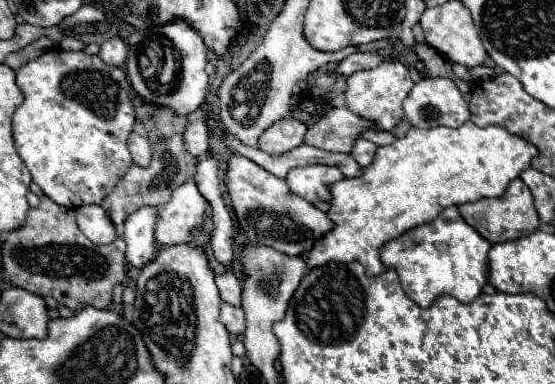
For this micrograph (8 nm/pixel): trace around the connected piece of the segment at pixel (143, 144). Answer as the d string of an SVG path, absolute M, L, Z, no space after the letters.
M131 133L129 135L129 141L127 141L127 147L131 151L131 157L133 157L133 163L135 165L141 165L141 167L147 167L149 161L151 161L151 155L153 155L153 149L151 149L151 143L137 135L137 133Z

